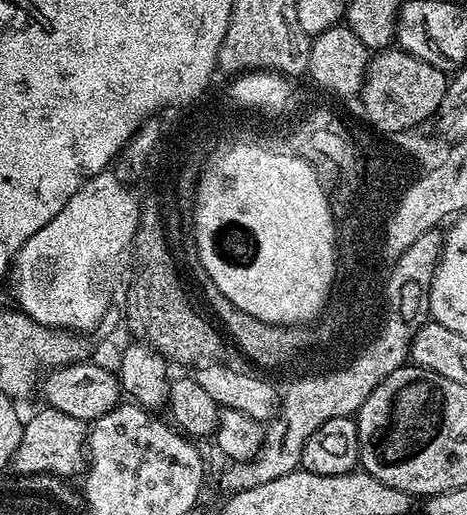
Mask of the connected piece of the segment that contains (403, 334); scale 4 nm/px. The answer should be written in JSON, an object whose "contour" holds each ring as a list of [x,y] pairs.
{"contour":[[[440,232],[424,233],[419,235],[419,239],[415,239],[415,243],[411,243],[411,247],[407,247],[407,251],[397,256],[392,262],[393,270],[389,273],[389,282],[386,285],[384,282],[383,285],[383,319],[385,317],[385,322],[382,323],[377,338],[358,357],[351,358],[342,369],[333,369],[330,373],[317,373],[314,377],[301,377],[283,389],[277,416],[268,422],[264,445],[250,461],[230,464],[228,466],[230,469],[222,475],[221,485],[226,489],[224,491],[226,494],[232,495],[244,489],[259,487],[259,483],[271,483],[271,479],[279,479],[288,473],[298,472],[303,455],[303,443],[307,443],[307,439],[311,439],[311,435],[315,435],[315,431],[319,431],[319,427],[323,427],[327,419],[353,417],[367,399],[367,395],[371,395],[371,391],[375,391],[375,387],[379,387],[379,383],[383,383],[383,379],[387,379],[391,371],[401,368],[410,360],[409,348],[413,337],[419,331],[419,327],[423,327],[431,317],[429,288],[433,282],[433,272],[437,270],[437,259],[441,256],[442,244],[443,237]]]}

